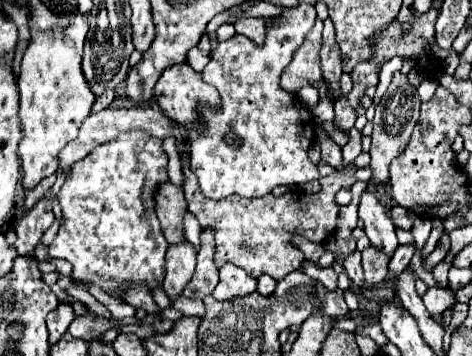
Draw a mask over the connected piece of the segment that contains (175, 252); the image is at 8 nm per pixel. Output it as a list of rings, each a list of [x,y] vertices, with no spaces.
[[[187,240],[179,242],[177,246],[169,246],[165,256],[165,280],[163,288],[171,300],[181,296],[185,284],[191,280],[195,270],[195,246]]]

